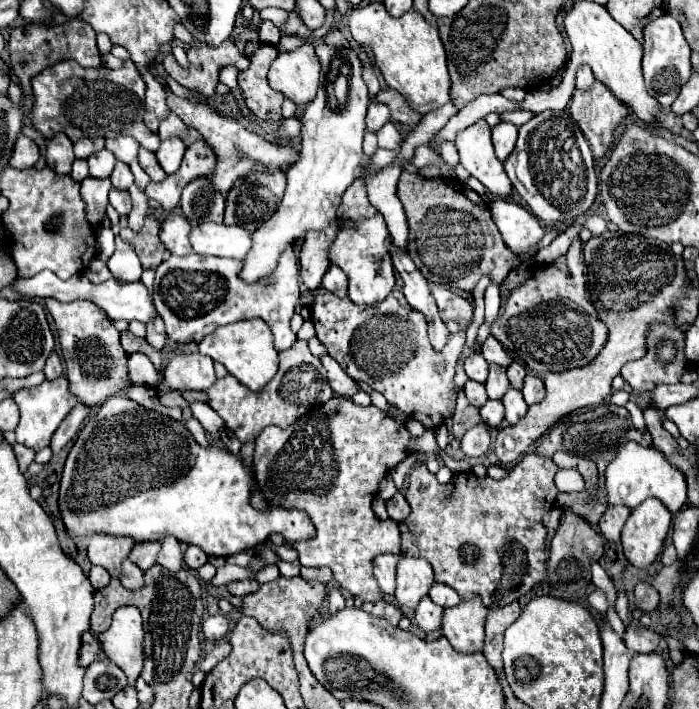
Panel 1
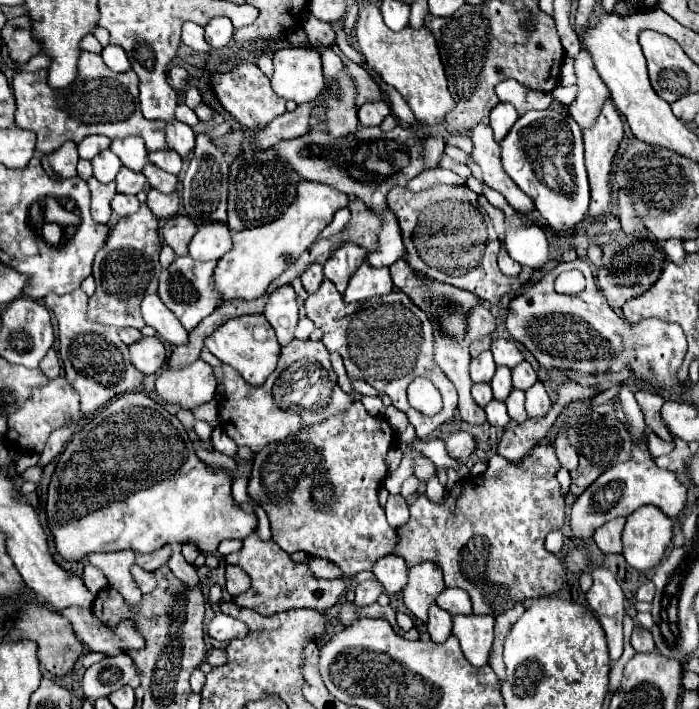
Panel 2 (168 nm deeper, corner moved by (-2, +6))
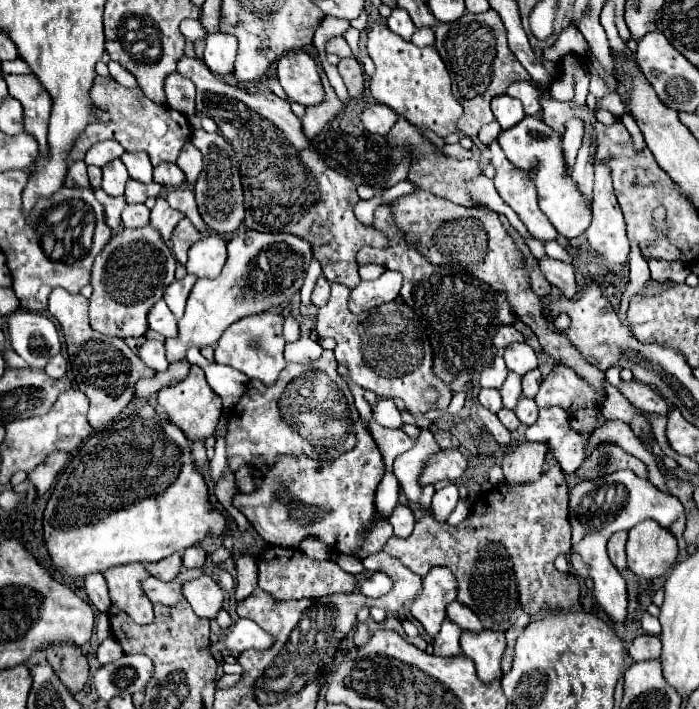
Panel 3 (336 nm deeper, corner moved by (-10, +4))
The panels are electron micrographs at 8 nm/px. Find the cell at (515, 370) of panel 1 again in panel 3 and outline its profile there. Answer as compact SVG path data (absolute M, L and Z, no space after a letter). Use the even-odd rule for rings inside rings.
M532 370L526 376L522 376L522 390L524 390L524 396L526 398L534 398L538 394L540 380L542 378L540 378L540 372L538 370Z

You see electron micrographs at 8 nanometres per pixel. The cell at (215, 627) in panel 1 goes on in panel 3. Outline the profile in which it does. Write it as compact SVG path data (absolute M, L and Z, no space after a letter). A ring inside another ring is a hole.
M240 618L228 628L224 648L244 652L248 648L254 650L266 650L274 644L274 636L270 636L266 630L262 630L256 622L250 622L246 618Z

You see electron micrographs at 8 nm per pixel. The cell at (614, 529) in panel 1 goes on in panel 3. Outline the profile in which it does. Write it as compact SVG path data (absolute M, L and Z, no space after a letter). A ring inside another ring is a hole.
M616 532L610 540L608 540L608 556L612 560L612 564L618 568L618 570L624 570L626 568L626 538L628 538L628 532Z

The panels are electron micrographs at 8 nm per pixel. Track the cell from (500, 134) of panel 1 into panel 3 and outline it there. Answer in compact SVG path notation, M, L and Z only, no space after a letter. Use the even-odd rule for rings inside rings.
M498 96L494 98L492 102L492 112L498 120L498 124L502 126L502 130L506 128L512 128L514 124L518 124L526 114L522 110L522 102L516 100L516 98L510 98L510 96Z

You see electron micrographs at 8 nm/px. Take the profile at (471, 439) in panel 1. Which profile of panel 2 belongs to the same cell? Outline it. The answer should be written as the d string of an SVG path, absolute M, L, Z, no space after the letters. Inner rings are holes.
M454 432L446 438L446 448L448 448L448 454L452 458L460 458L462 462L476 450L476 440L470 432Z

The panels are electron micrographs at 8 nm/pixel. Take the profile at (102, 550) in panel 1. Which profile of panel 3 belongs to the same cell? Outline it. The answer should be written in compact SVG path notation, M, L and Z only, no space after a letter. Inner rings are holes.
M124 564L114 566L104 572L104 578L108 582L110 600L112 604L126 612L136 624L150 624L154 618L152 602L142 590L142 582L150 574L142 564Z

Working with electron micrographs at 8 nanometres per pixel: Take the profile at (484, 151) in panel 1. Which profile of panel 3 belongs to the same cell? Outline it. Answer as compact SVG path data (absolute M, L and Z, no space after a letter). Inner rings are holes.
M496 140L490 144L490 152L492 152L492 164L496 168L494 184L502 200L520 216L520 220L526 224L528 232L534 238L542 242L556 240L558 232L554 230L552 222L546 218L546 214L542 214L536 198L536 186L530 180L530 176L526 172L520 172L506 158L506 154L502 152Z

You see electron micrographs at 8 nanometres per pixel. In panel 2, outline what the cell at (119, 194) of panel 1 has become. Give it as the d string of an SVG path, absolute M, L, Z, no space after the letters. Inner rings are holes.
M116 194L114 200L112 200L112 210L118 214L118 216L128 216L128 214L134 214L138 210L140 202L136 196L130 196L130 194Z

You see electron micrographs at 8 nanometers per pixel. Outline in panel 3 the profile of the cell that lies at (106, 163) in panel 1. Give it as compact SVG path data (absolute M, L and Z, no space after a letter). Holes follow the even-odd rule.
M112 160L102 168L102 190L110 196L124 196L124 186L128 182L128 172L122 160Z

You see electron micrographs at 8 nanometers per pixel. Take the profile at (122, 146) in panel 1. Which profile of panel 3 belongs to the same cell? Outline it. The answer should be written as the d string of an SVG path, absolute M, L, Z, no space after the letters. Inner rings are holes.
M124 152L120 158L130 174L130 178L150 184L152 182L152 164L146 152Z

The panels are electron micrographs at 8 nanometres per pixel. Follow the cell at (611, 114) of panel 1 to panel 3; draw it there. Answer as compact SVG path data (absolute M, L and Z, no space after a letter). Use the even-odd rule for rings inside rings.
M596 166L594 202L592 202L592 224L586 230L586 238L588 238L588 244L592 246L592 250L596 250L602 258L606 258L612 268L618 268L620 264L624 264L624 260L628 256L628 250L630 250L628 238L626 238L626 224L624 224L624 216L622 216L622 210L618 206L616 194L612 190L610 170L606 166Z

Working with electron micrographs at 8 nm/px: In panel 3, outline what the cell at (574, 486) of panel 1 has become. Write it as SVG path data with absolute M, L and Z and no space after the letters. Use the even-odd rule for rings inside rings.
M542 408L538 420L526 430L526 440L548 444L554 460L566 474L576 472L586 458L584 446L588 438L570 430L568 412L562 408Z

